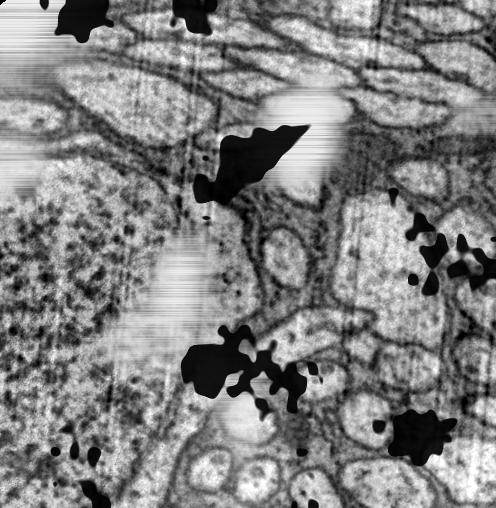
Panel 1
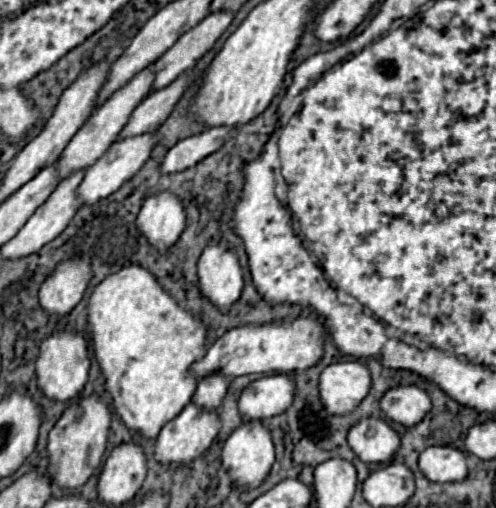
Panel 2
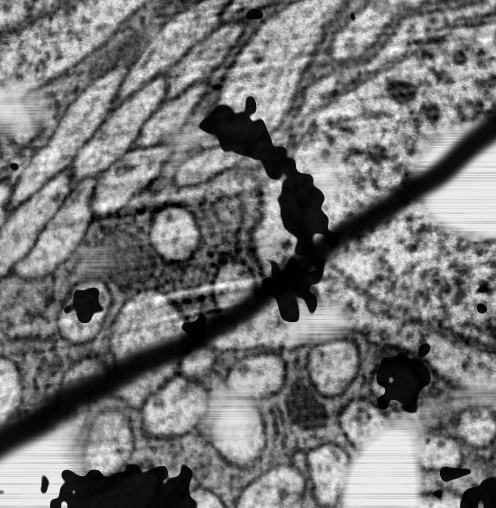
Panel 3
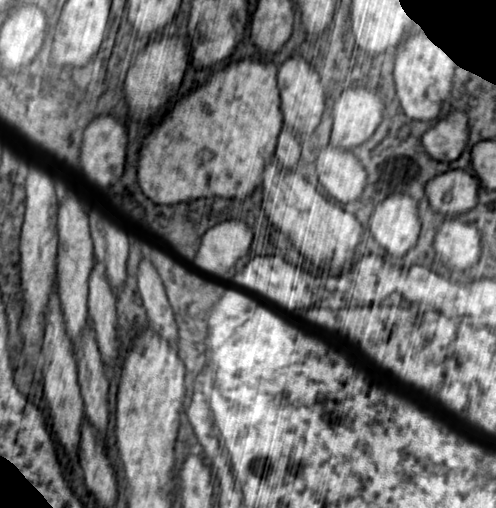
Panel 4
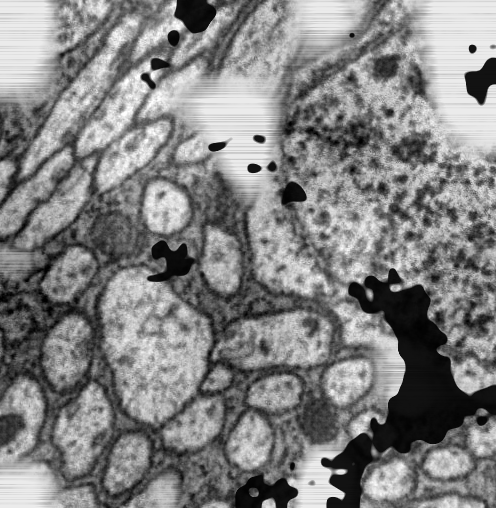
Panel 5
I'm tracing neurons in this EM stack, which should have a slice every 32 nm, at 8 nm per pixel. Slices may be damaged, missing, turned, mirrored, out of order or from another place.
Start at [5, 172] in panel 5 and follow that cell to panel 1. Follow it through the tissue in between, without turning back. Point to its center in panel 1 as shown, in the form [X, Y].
[458, 60]

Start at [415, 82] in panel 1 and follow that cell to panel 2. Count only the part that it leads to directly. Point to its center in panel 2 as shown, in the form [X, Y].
[3, 223]

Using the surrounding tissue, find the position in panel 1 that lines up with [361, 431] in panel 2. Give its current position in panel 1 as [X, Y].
[260, 464]

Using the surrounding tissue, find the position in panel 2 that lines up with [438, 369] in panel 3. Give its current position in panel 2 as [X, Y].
[451, 389]

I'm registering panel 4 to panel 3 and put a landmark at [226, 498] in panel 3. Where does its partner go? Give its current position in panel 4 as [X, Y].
[384, 54]

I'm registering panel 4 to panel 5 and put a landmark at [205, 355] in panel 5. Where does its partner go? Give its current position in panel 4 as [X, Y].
[263, 167]

